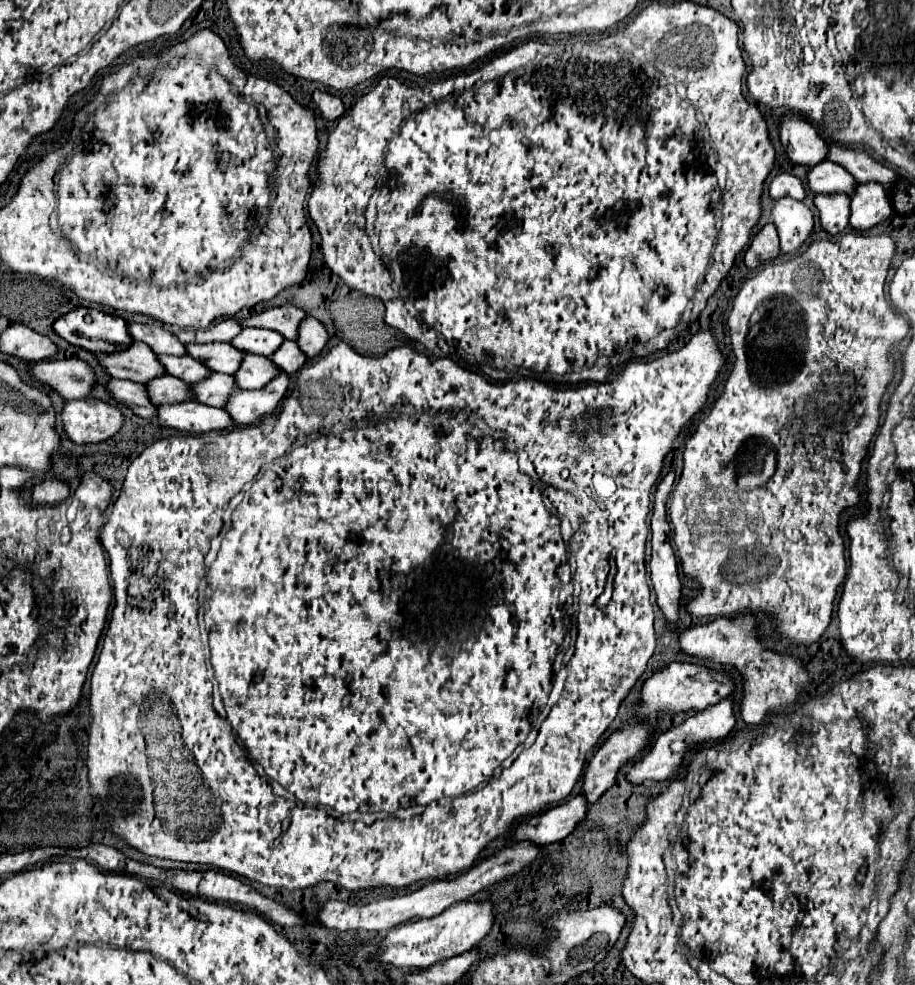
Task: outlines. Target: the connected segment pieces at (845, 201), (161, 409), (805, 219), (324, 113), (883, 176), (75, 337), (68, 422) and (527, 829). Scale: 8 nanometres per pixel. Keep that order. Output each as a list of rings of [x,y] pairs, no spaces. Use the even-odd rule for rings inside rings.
[[[816,194],[814,204],[818,208],[818,216],[826,232],[838,234],[848,226],[848,214],[850,214],[848,194]]]
[[[196,400],[180,404],[162,404],[156,408],[154,424],[162,428],[174,428],[188,434],[204,434],[214,430],[226,430],[234,422],[224,408],[204,406]]]
[[[780,198],[772,208],[772,224],[778,230],[780,252],[796,252],[814,226],[812,210],[794,198]]]
[[[314,90],[312,102],[316,104],[316,108],[318,108],[318,112],[320,112],[320,116],[324,120],[338,120],[344,114],[342,100],[336,98],[336,96],[330,96],[330,94],[322,92],[322,90]]]
[[[828,144],[826,158],[830,162],[844,166],[850,174],[854,174],[856,182],[878,182],[882,186],[892,186],[898,180],[898,174],[894,170],[872,160],[866,152],[856,152],[850,148],[840,148],[840,146]]]
[[[76,308],[60,316],[52,330],[68,344],[90,352],[120,352],[132,344],[122,318],[92,308]]]
[[[70,400],[62,408],[62,426],[74,444],[98,444],[112,438],[122,426],[116,404],[102,400]]]
[[[580,794],[562,806],[550,808],[538,816],[530,816],[522,820],[512,834],[512,842],[516,844],[516,842],[528,840],[530,844],[540,846],[540,848],[552,842],[560,842],[586,816],[586,810],[588,810],[588,804]]]

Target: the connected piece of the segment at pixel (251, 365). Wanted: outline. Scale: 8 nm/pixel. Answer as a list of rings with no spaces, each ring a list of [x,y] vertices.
[[[246,354],[246,358],[242,358],[242,366],[234,376],[234,382],[238,382],[240,390],[256,390],[266,386],[266,382],[270,382],[270,378],[274,378],[276,374],[280,372],[270,358]]]

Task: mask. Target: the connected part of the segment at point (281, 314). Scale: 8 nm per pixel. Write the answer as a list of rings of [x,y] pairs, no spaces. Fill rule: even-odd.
[[[278,306],[278,308],[268,308],[260,314],[254,314],[246,320],[238,320],[242,328],[266,328],[274,330],[286,340],[296,340],[298,336],[298,324],[302,322],[306,314],[296,308],[296,306]]]

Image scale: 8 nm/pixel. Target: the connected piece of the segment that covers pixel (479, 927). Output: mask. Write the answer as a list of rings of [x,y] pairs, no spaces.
[[[458,902],[444,910],[440,916],[430,920],[418,920],[392,928],[388,936],[380,942],[376,960],[382,964],[392,964],[396,968],[428,968],[436,962],[460,956],[472,950],[492,928],[494,910],[490,902]]]

